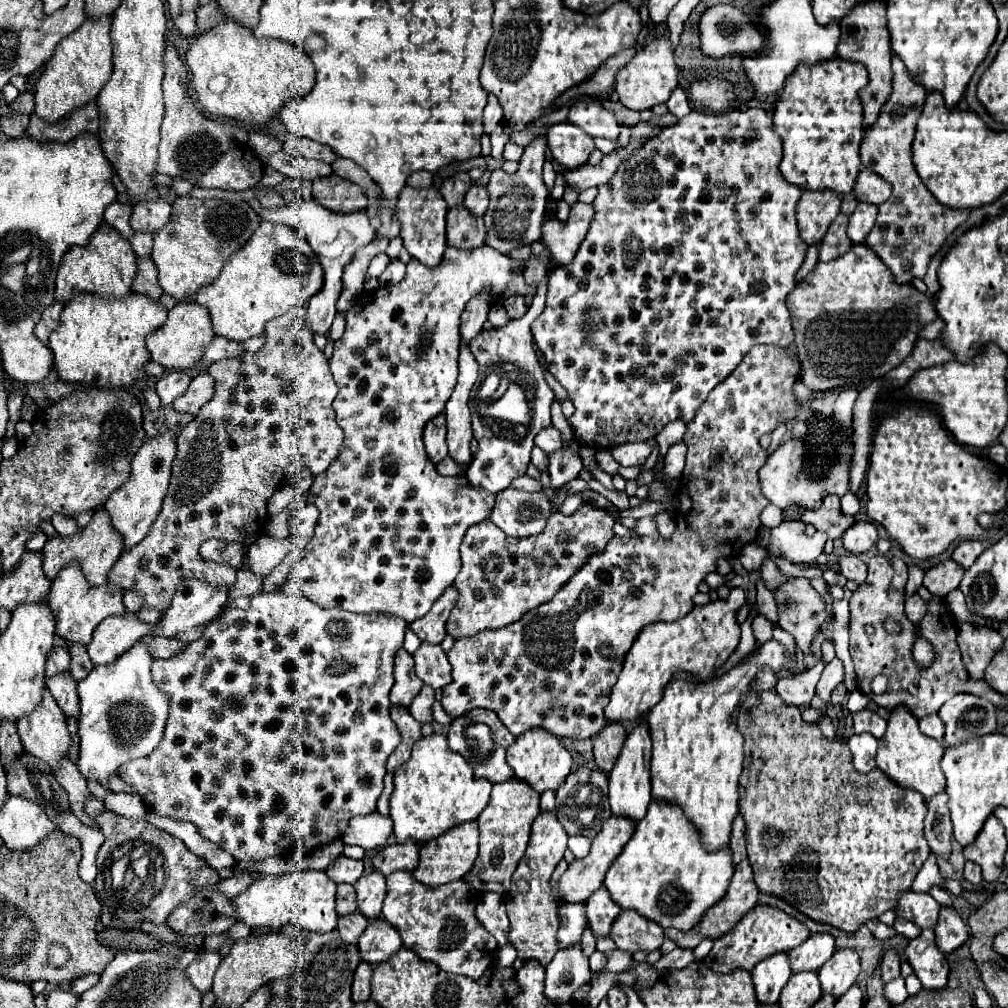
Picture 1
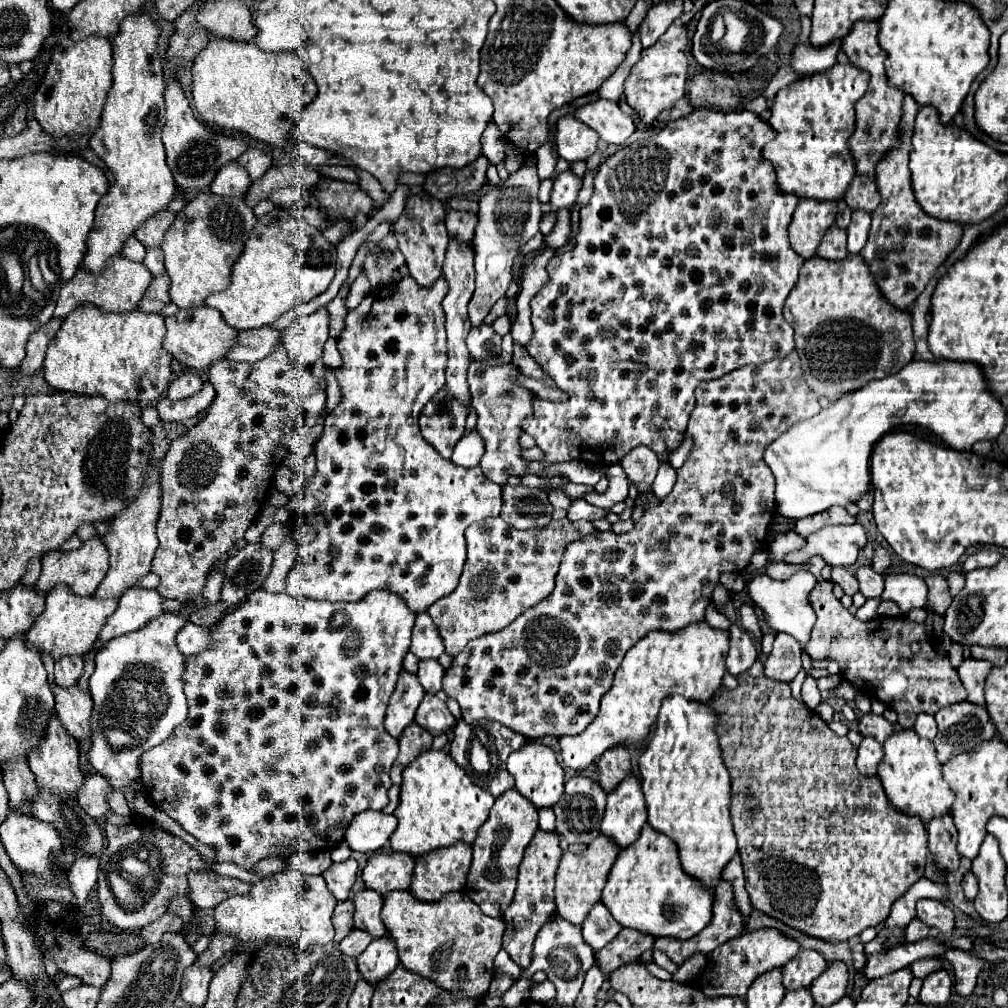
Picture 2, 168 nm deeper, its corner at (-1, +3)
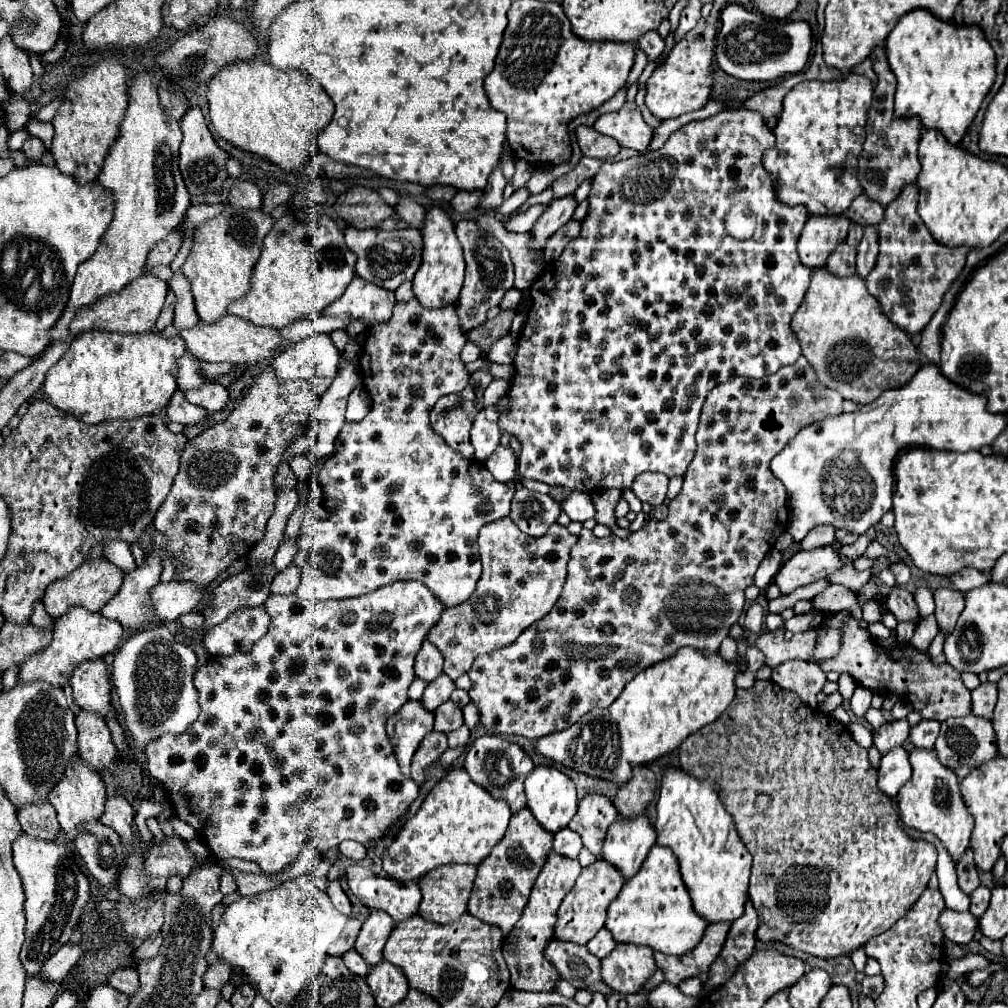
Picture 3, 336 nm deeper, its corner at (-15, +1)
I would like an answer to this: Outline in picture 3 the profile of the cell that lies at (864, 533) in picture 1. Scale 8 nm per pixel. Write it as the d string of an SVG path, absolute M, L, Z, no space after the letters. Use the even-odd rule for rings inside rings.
M833 546L817 548L811 552L801 550L781 566L773 582L779 586L781 596L787 596L799 586L825 578L827 574L835 572L839 566L845 566L845 562L837 556Z

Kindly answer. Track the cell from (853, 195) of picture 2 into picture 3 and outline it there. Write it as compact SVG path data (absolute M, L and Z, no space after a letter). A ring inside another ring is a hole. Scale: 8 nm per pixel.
M861 194L849 206L849 210L845 212L845 216L851 222L861 224L861 226L877 226L883 220L883 216L885 216L885 208L879 206L879 202L873 202L865 194Z

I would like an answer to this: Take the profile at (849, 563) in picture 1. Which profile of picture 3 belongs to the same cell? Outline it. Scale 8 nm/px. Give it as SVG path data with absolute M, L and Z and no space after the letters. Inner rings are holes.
M893 588L885 602L889 606L889 612L897 618L897 622L915 622L917 624L921 620L919 608L917 608L911 592L907 592L903 588Z

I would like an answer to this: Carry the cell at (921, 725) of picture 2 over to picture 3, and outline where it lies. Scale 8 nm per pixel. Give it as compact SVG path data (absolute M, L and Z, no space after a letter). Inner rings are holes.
M921 720L909 730L909 740L913 742L915 748L933 748L937 736L939 736L939 722L935 720Z

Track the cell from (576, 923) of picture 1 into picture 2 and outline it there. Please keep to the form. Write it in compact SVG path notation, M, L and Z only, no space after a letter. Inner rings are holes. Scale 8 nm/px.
M553 916L549 920L549 924L545 924L541 928L541 932L537 934L535 946L533 946L533 962L529 968L523 970L523 980L529 980L537 970L545 970L547 978L555 984L557 996L555 996L555 1004L557 1006L573 1006L579 992L581 992L581 984L585 978L585 972L593 966L595 958L593 958L593 948L589 948L589 944L585 944L583 936L581 936L581 926L577 924L569 924L567 920L561 920L561 916Z

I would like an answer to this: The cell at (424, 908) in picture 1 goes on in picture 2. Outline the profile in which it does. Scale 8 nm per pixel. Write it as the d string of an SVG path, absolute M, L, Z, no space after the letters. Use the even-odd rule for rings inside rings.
M409 890L391 892L389 896L385 896L385 906L383 906L381 918L383 918L383 924L389 932L389 936L397 942L395 946L399 952L399 962L407 970L417 972L417 974L437 982L439 986L457 992L459 996L483 996L489 990L489 984L493 980L493 958L501 950L505 922L503 922L503 918L485 916L481 912L481 908L477 908L477 904L473 904L473 900L469 900L469 896L465 896L463 890L449 892L437 902L417 900ZM459 968L465 970L465 978L457 976Z

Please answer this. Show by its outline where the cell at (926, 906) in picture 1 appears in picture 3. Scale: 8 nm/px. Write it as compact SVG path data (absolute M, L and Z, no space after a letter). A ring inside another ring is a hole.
M947 908L939 916L939 924L941 924L941 930L947 940L965 946L973 940L979 920L971 912L955 912L955 910Z

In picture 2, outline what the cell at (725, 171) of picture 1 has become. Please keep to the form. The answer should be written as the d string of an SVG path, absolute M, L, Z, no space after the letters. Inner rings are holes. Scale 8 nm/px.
M693 110L691 114L667 122L655 138L627 144L617 154L609 156L595 176L595 192L587 206L581 208L581 230L575 250L567 252L561 258L553 258L547 264L549 284L545 284L537 296L531 300L531 322L533 322L533 340L527 348L529 354L539 362L539 366L555 380L559 390L569 394L567 402L549 402L537 400L535 412L523 422L523 430L531 434L537 446L547 454L543 462L529 464L529 472L541 476L543 466L549 462L563 460L585 460L593 464L617 464L621 458L635 446L645 444L653 448L659 460L667 460L673 448L681 442L687 420L693 406L693 390L707 380L721 378L723 374L733 372L745 364L763 364L773 358L787 356L793 346L793 328L783 318L783 302L797 282L797 274L805 258L793 252L787 226L799 204L799 198L785 194L777 188L777 178L769 160L761 156L763 144L773 140L777 132L761 120L755 112L717 112L717 110Z

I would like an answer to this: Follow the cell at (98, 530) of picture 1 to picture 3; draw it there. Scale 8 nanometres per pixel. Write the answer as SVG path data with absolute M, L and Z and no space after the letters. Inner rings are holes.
M105 558L101 560L87 560L83 562L75 572L71 572L69 576L53 582L51 586L47 586L45 596L43 596L43 606L47 610L47 614L51 618L61 618L69 608L73 606L81 606L87 608L89 612L99 612L121 588L125 574L111 562L107 562Z

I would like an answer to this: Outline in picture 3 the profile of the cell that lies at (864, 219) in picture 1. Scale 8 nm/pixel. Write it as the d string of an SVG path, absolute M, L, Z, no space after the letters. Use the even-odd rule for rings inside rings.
M867 226L863 240L857 246L857 276L867 278L867 274L873 270L875 260L879 254L879 238L877 238L877 228Z

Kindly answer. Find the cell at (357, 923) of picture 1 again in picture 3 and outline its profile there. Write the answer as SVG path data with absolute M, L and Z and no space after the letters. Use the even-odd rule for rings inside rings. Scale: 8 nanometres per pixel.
M349 950L347 954L343 954L343 964L347 966L347 970L353 974L353 976L359 976L359 978L365 978L369 974L369 966L367 962L355 952L355 950Z

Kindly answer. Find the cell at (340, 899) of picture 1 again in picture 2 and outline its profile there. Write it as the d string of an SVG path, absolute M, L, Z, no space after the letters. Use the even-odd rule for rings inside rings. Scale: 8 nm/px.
M345 900L335 906L335 912L333 912L335 942L341 942L349 934L349 930L353 928L353 912L355 912L353 900Z

